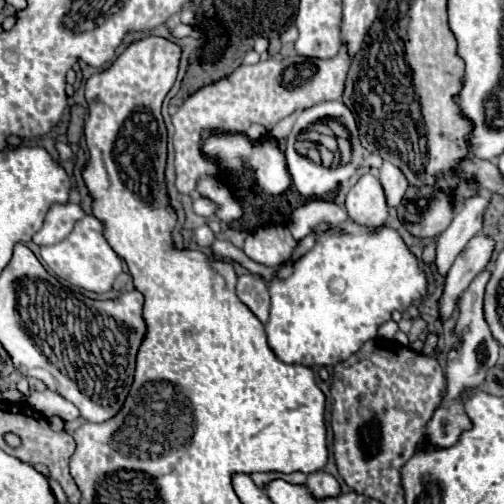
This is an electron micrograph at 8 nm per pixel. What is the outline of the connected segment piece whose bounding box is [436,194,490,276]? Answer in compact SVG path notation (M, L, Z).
M472 194L472 198L466 198L458 210L450 226L438 236L438 248L436 248L436 266L440 274L444 276L454 258L464 250L468 240L476 236L484 226L484 210L488 208L490 198L482 194Z

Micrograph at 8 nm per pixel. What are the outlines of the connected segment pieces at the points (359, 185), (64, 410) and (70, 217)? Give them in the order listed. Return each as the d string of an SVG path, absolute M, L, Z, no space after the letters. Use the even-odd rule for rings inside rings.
M364 174L346 196L348 216L364 226L380 226L388 218L388 204L380 180L374 174Z
M44 390L44 392L32 392L28 398L28 406L32 406L34 410L38 410L40 414L44 414L46 418L52 416L60 416L64 422L70 422L74 418L78 418L78 410L72 402L68 402L66 398L58 396L56 392Z
M54 204L46 214L44 226L32 236L32 242L38 246L50 246L64 240L82 216L84 210L80 204Z

